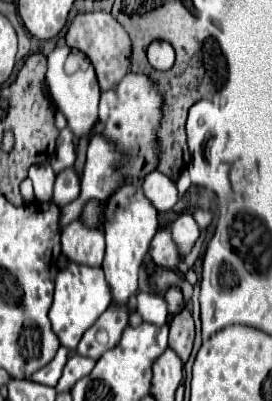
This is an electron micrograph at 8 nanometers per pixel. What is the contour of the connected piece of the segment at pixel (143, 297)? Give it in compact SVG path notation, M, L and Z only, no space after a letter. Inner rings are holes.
M139 293L137 295L137 311L143 317L143 321L153 323L153 325L163 325L167 319L167 303L163 301L161 295ZM157 299L159 299L159 307L157 307Z

